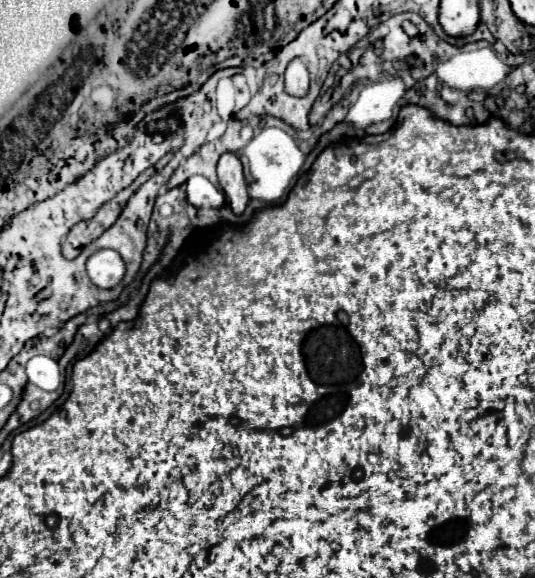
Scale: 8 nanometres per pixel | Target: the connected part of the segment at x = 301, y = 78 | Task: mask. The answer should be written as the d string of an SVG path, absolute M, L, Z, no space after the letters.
M296 57L286 67L286 91L294 97L302 97L308 91L308 67L306 63Z

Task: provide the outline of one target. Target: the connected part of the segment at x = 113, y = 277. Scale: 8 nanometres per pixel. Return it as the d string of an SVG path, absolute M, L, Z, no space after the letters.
M100 249L100 251L92 253L92 257L86 263L86 269L88 269L92 283L98 287L104 287L104 289L118 285L126 271L120 253L112 251L112 249Z

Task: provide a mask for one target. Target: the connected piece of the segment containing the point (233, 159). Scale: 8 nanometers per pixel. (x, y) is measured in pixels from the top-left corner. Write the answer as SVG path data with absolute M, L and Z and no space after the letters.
M224 153L218 161L218 181L234 213L242 213L248 203L248 183L244 179L244 169L236 153Z

